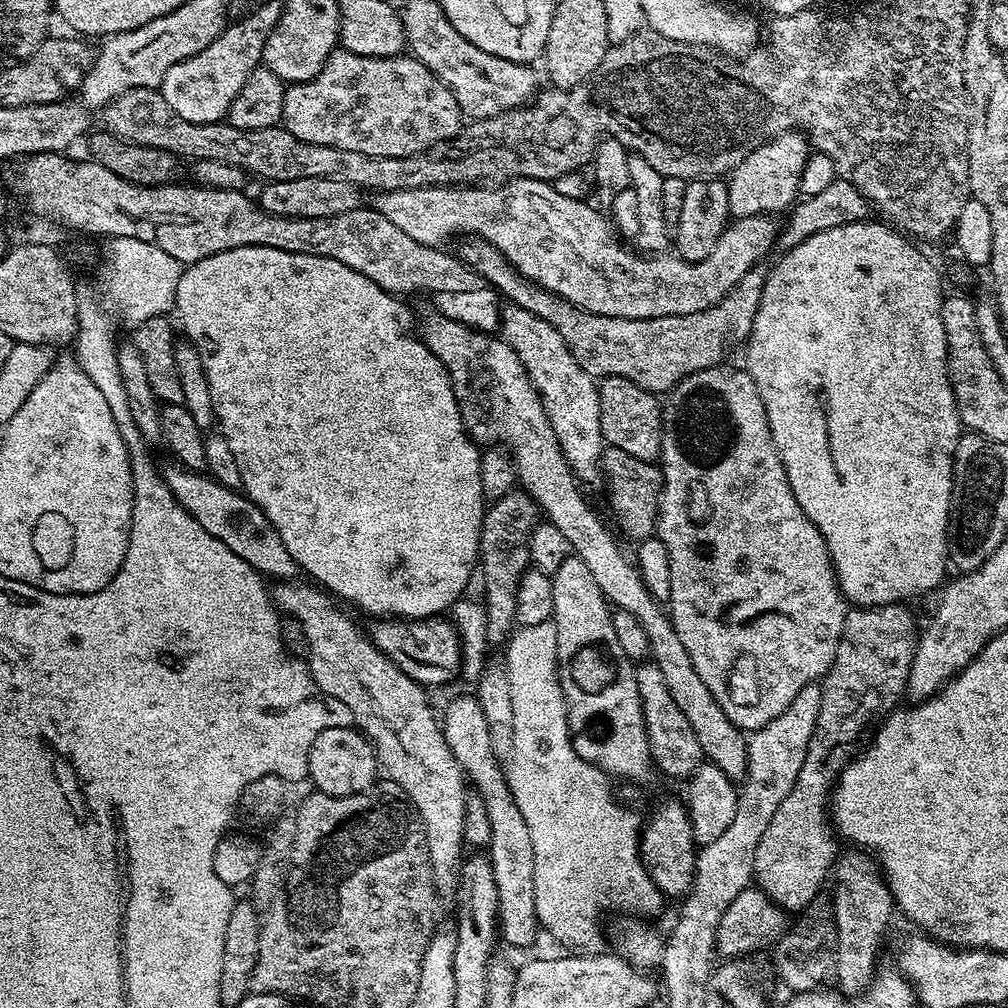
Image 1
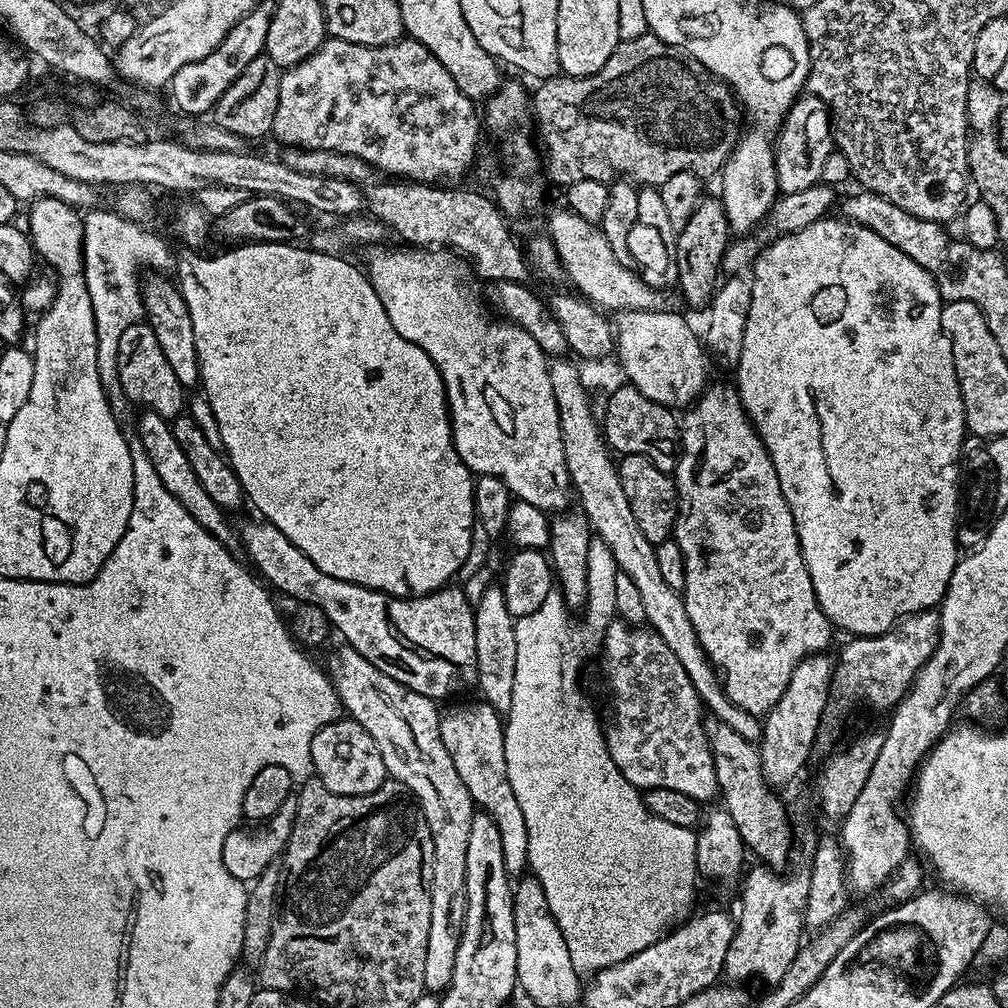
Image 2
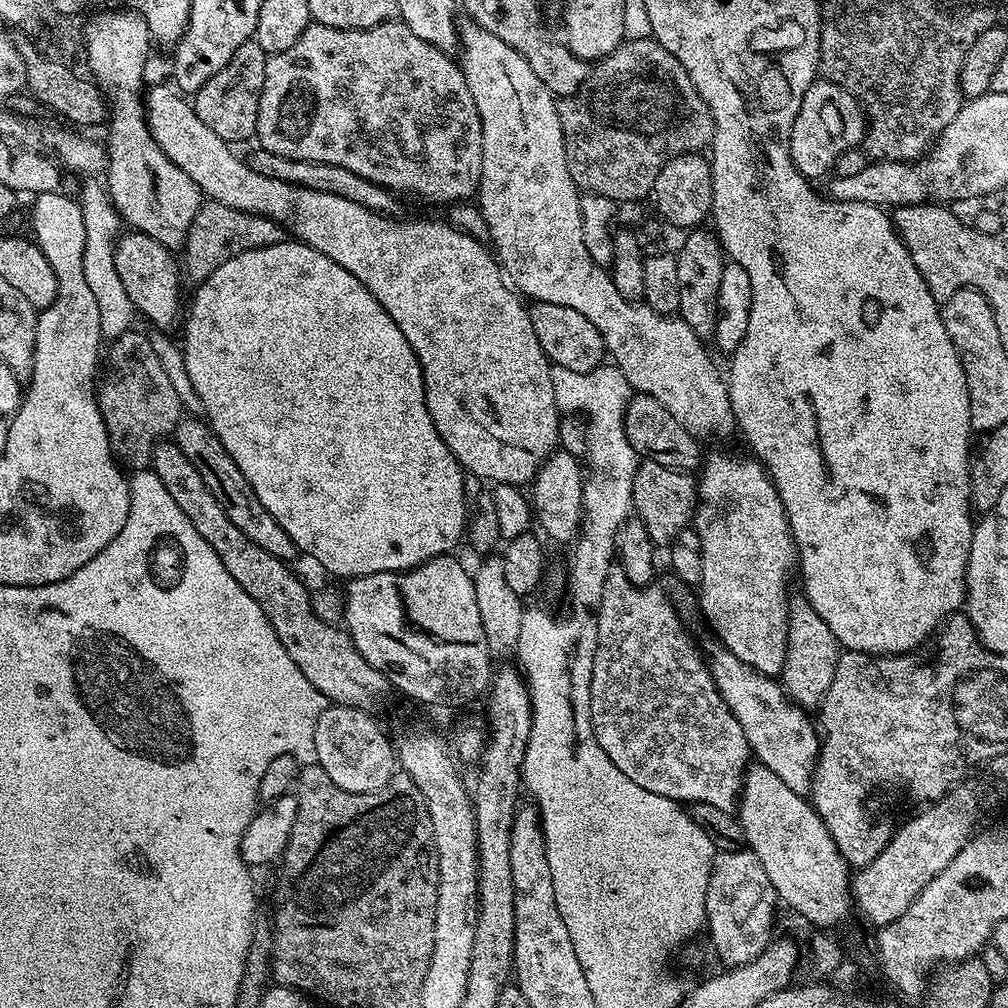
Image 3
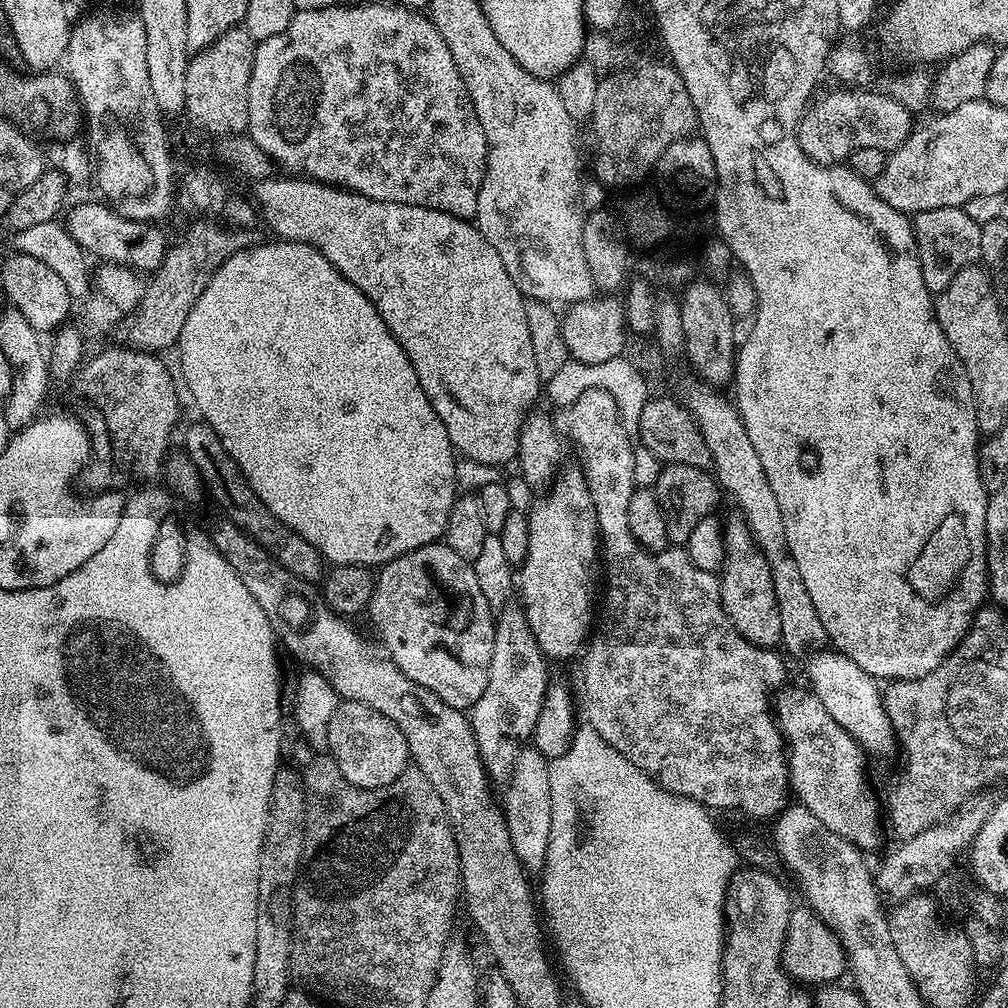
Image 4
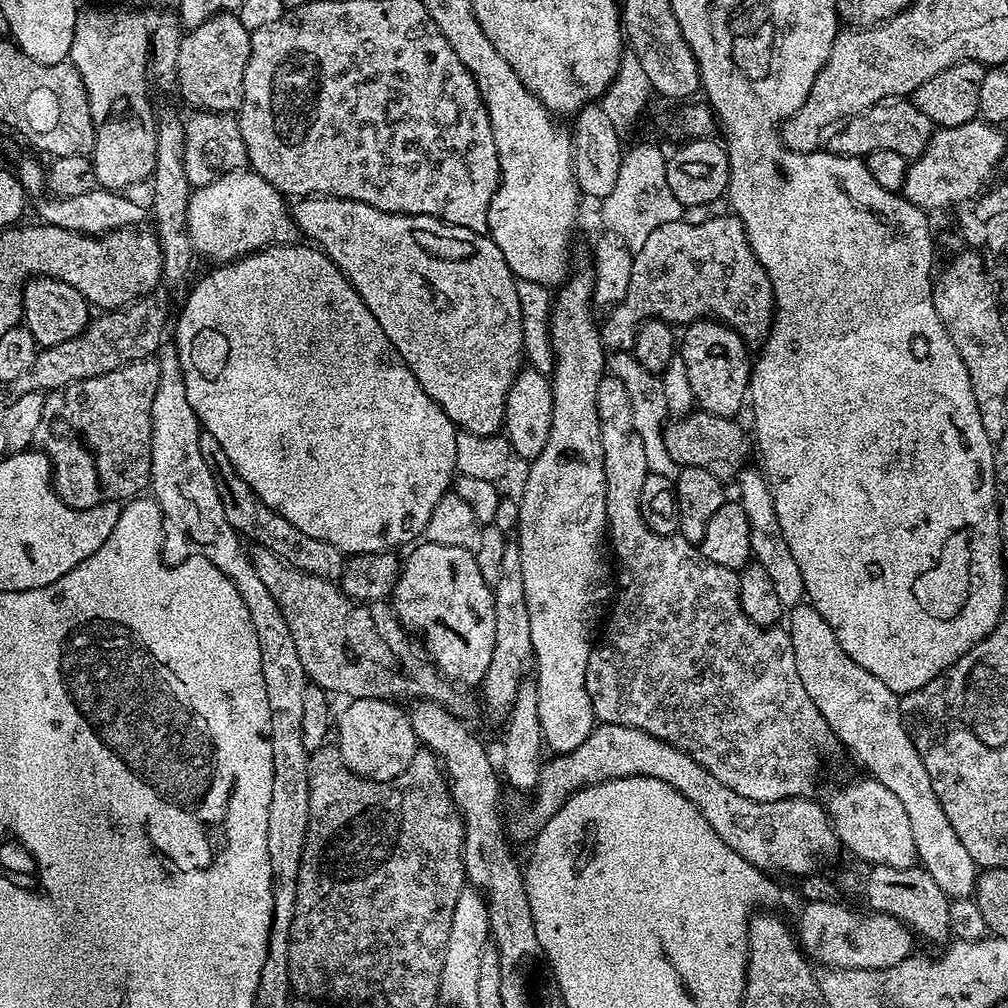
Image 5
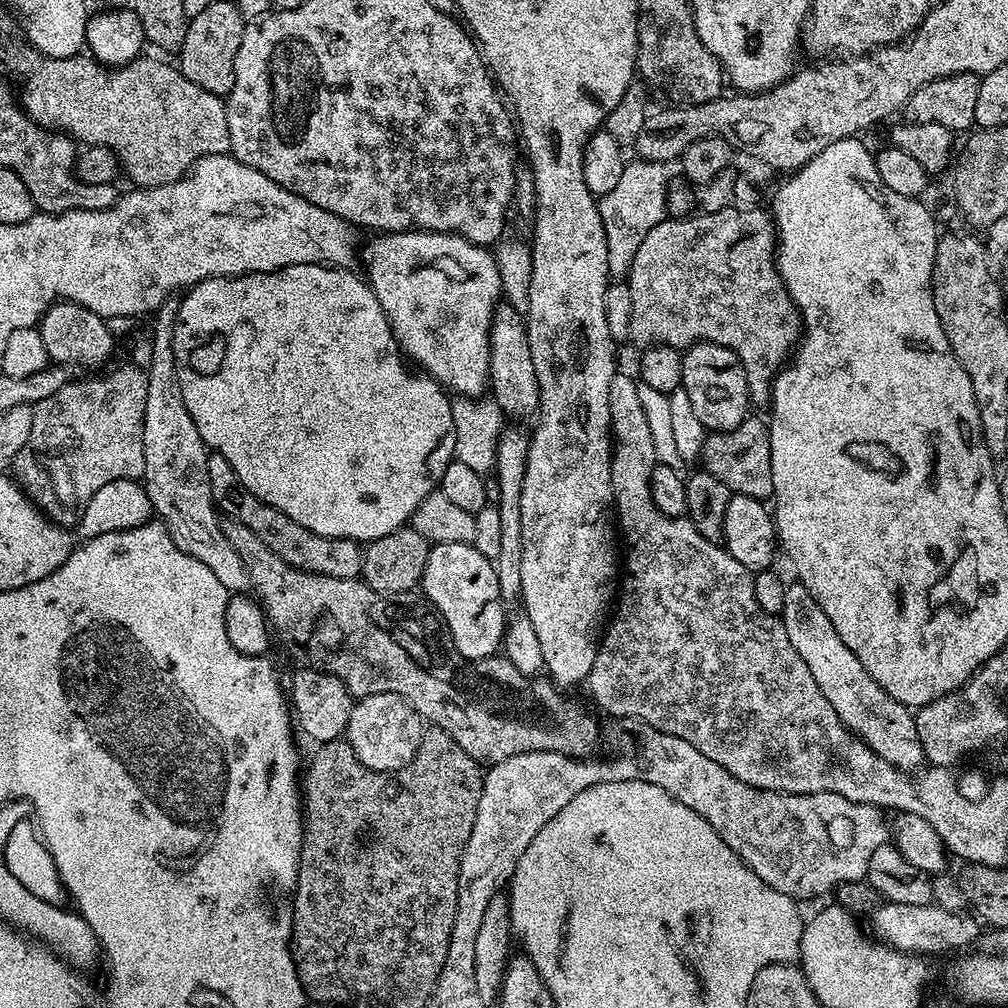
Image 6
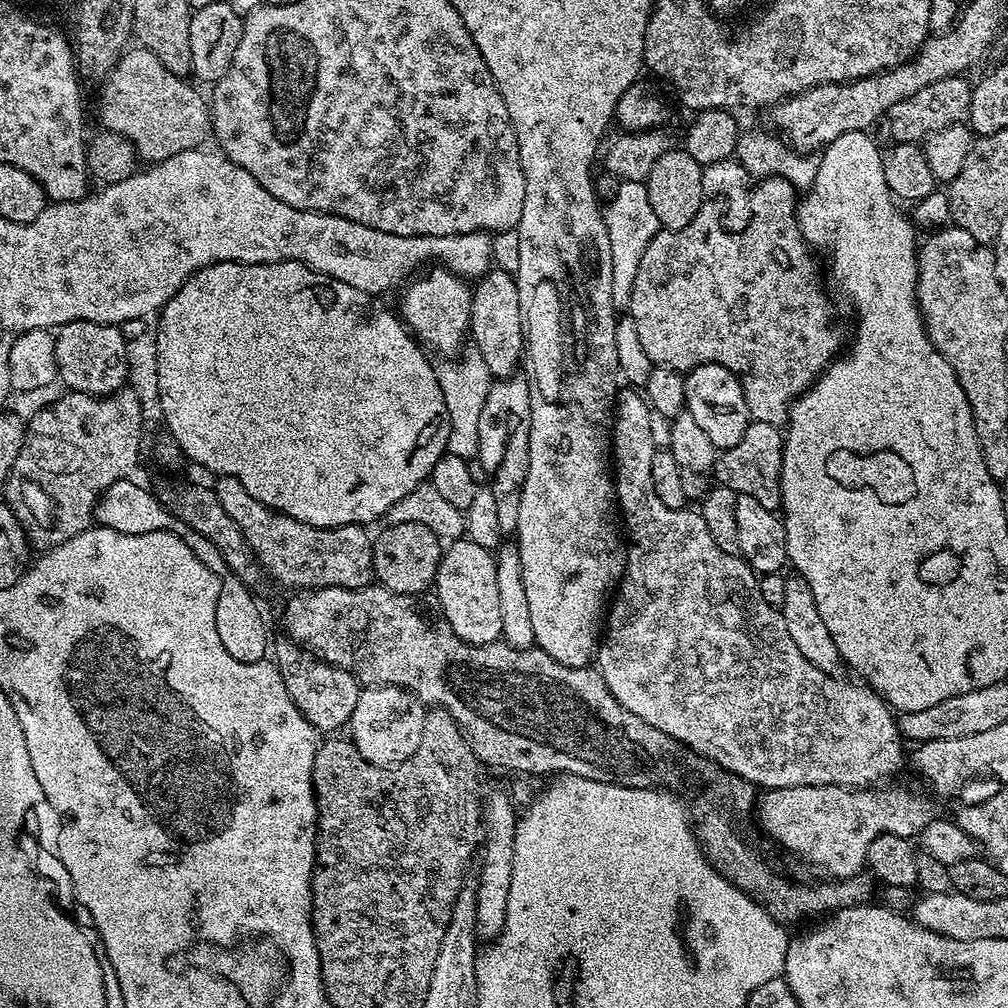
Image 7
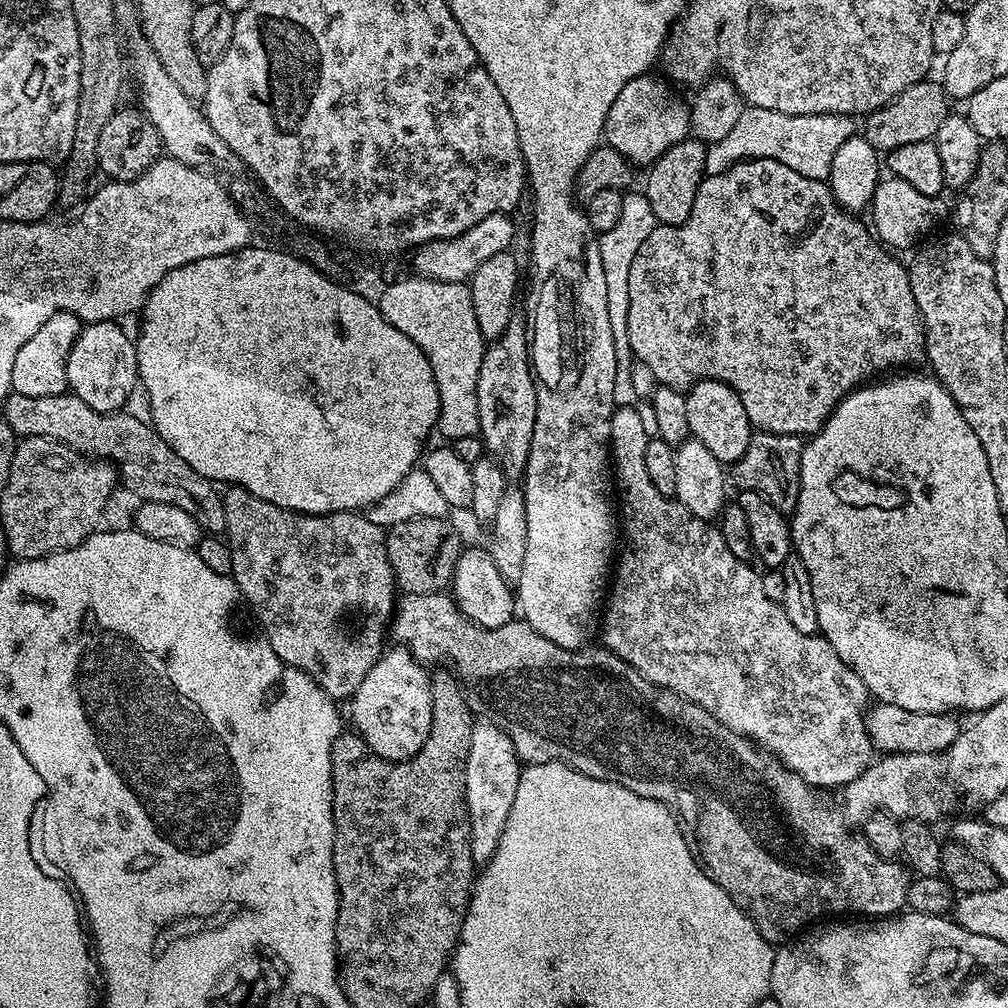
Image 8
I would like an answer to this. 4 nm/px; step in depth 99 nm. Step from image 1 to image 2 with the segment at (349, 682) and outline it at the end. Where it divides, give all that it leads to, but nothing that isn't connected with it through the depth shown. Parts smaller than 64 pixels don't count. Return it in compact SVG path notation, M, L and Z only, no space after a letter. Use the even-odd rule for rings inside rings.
M341 643L339 647L333 650L332 657L329 658L328 664L326 663L326 671L333 688L340 696L343 711L351 719L356 720L358 726L362 726L362 730L370 734L370 738L374 738L389 777L395 783L405 784L430 826L434 842L434 862L430 886L430 942L426 942L424 986L429 993L440 994L452 980L454 958L458 954L458 942L462 938L466 914L466 845L470 838L470 818L474 811L474 803L458 776L454 763L450 760L450 754L442 744L442 735L439 734L442 712L437 701L402 686L402 682L394 682L390 674L382 674L378 666L366 662L366 658L362 658L362 654L358 654L358 650L354 650L349 644Z

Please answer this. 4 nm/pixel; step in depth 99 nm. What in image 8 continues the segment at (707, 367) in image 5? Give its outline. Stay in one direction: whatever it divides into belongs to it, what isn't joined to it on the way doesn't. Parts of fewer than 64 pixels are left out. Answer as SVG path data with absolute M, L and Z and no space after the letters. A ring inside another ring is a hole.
M699 380L698 383L687 389L686 415L694 439L702 442L702 446L706 446L706 450L710 450L710 454L714 454L714 458L718 458L721 464L731 466L738 458L742 458L754 429L752 423L746 418L746 406L742 406L742 398L738 398L734 389L717 380Z

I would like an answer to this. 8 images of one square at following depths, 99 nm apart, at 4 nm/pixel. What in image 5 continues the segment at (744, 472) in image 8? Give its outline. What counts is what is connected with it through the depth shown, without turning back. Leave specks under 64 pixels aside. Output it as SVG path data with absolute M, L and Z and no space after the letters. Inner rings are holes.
M693 410L665 427L662 443L669 458L677 460L680 468L710 470L714 478L725 482L735 481L749 463L748 448L750 452L749 433L747 436L736 423L735 419L726 416Z

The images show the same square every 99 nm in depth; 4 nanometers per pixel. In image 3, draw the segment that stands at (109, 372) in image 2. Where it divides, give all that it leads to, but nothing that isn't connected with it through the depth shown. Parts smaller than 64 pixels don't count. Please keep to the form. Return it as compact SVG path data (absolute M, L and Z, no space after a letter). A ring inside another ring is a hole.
M96 178L85 179L84 189L78 193L82 218L86 222L86 250L82 266L86 270L86 283L98 302L101 337L115 338L133 327L134 309L126 294L126 286L122 286L122 278L118 278L118 270L114 270L114 254L116 241L122 232L122 217L108 199L105 185L98 181Z

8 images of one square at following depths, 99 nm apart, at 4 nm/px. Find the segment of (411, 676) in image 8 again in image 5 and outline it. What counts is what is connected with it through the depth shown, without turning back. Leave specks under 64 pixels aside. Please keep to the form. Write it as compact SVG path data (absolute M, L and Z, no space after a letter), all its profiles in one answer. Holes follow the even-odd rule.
M374 698L345 703L344 713L341 716L339 713L334 728L334 744L354 774L364 776L367 780L393 780L402 774L402 770L406 770L406 766L410 766L418 751L418 741L408 712L396 704L399 703L391 699Z

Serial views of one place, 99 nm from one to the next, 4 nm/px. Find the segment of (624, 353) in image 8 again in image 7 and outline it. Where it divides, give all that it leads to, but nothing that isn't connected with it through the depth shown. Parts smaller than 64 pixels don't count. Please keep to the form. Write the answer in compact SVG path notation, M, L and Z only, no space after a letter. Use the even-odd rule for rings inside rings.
M620 181L614 198L610 198L602 208L606 222L606 234L610 234L610 258L613 281L611 297L618 310L627 309L631 305L635 275L642 254L646 254L646 246L662 230L647 193L645 182Z

